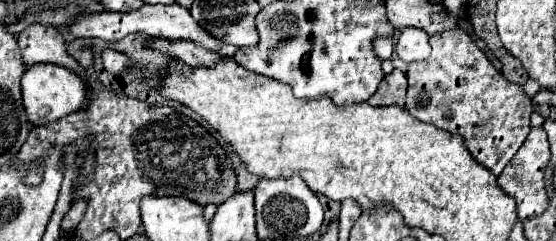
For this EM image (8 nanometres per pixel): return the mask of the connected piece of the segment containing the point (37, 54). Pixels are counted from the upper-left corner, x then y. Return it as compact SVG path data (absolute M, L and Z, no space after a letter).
M43 23L29 25L21 31L21 35L17 35L17 43L21 47L21 57L27 67L37 63L57 63L85 77L85 69L79 67L73 57L69 57L65 49L65 39L57 31L57 27Z

